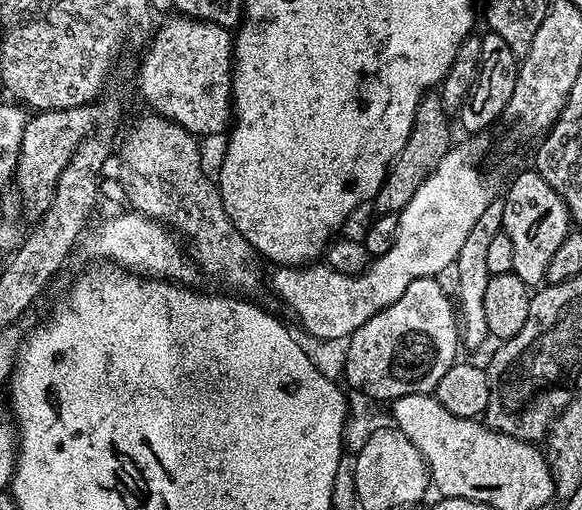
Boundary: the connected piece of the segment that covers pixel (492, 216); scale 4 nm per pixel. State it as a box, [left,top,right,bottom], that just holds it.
[452,199,504,349]

